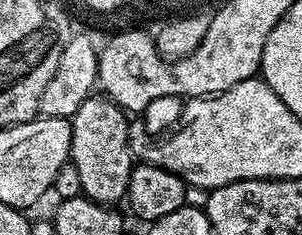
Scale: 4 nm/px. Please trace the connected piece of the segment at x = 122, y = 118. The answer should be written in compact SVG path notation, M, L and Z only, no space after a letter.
M92 95L80 103L80 111L69 118L72 131L68 160L80 175L81 196L101 205L117 206L128 191L132 168L130 121L127 114L105 95Z

